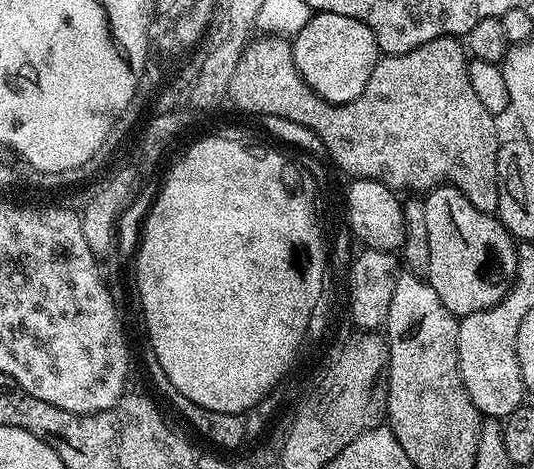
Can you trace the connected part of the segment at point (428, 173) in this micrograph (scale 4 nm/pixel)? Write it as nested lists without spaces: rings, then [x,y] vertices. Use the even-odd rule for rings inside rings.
[[[445,35],[444,37],[436,37],[432,41],[424,41],[424,45],[420,45],[416,49],[412,49],[408,53],[400,53],[399,55],[382,55],[378,63],[372,69],[372,77],[368,77],[368,85],[364,85],[364,93],[360,93],[360,97],[356,97],[347,103],[329,103],[326,99],[321,99],[319,95],[313,91],[306,82],[300,77],[298,70],[294,65],[294,49],[293,46],[285,38],[282,37],[258,37],[258,39],[246,49],[240,57],[238,66],[236,66],[235,75],[231,79],[231,85],[228,92],[229,98],[234,98],[234,103],[242,111],[247,111],[250,115],[271,115],[274,119],[287,119],[290,123],[302,127],[307,132],[313,129],[314,125],[324,125],[324,133],[340,133],[340,137],[354,137],[350,141],[360,141],[372,137],[372,133],[382,133],[382,139],[388,143],[390,147],[390,188],[400,189],[400,187],[412,187],[413,192],[425,193],[431,187],[437,187],[446,182],[458,188],[464,193],[464,197],[468,197],[468,201],[472,201],[472,205],[476,209],[480,209],[484,213],[494,215],[500,205],[500,185],[498,184],[498,148],[500,146],[500,138],[498,139],[498,123],[499,120],[492,113],[488,113],[488,109],[484,109],[484,105],[476,98],[476,93],[472,89],[472,84],[468,82],[468,51],[465,46],[455,36]]]

